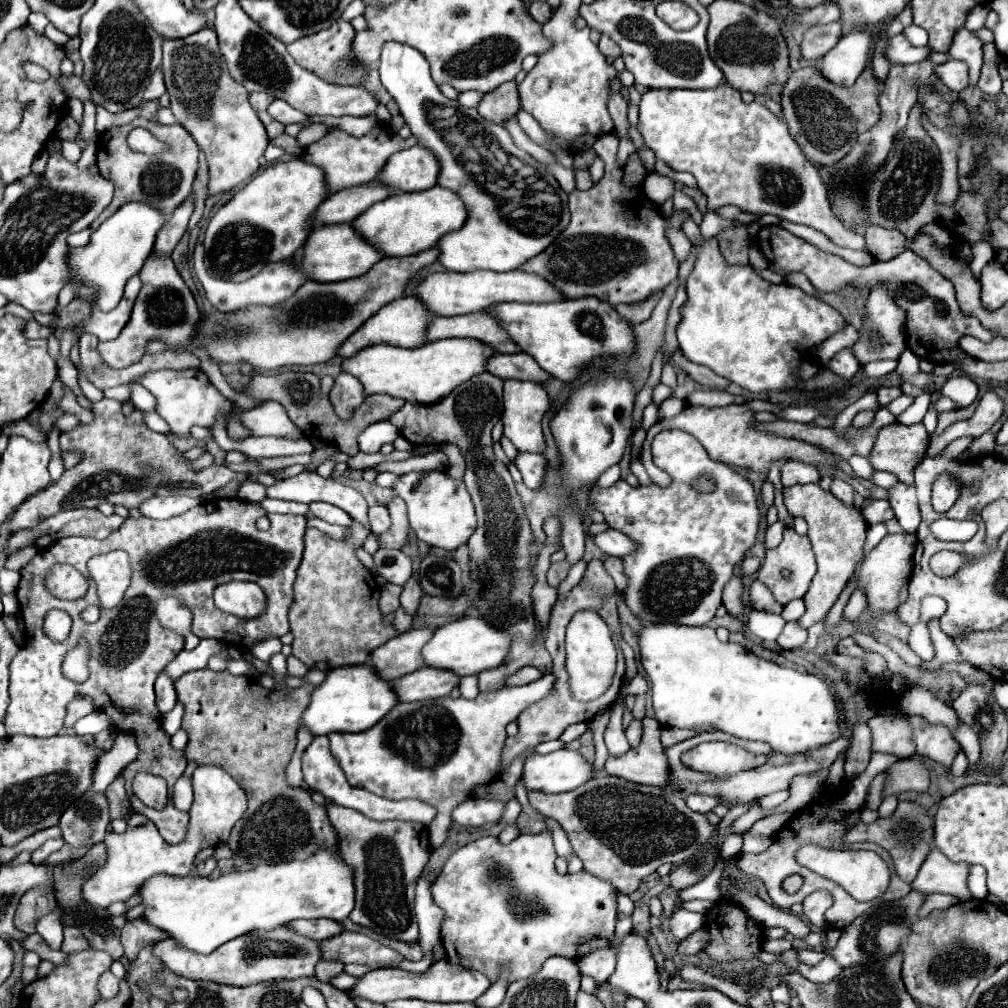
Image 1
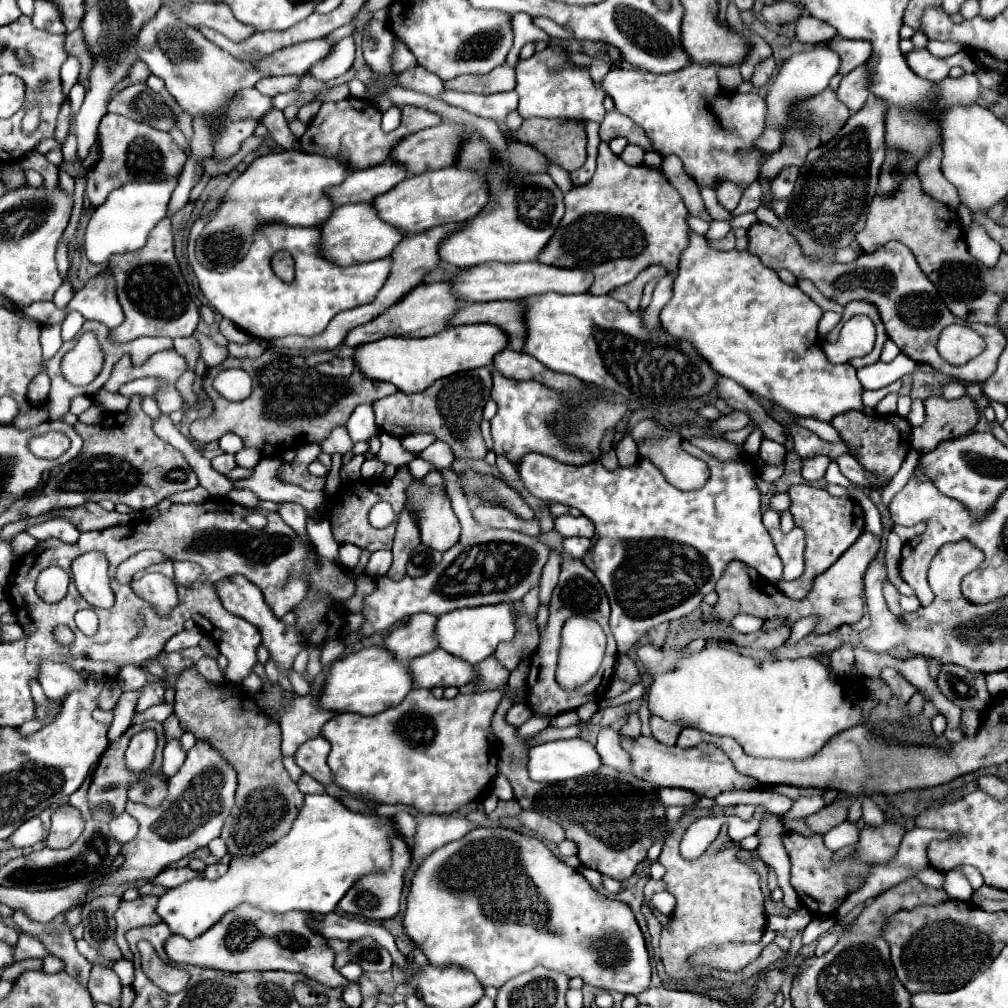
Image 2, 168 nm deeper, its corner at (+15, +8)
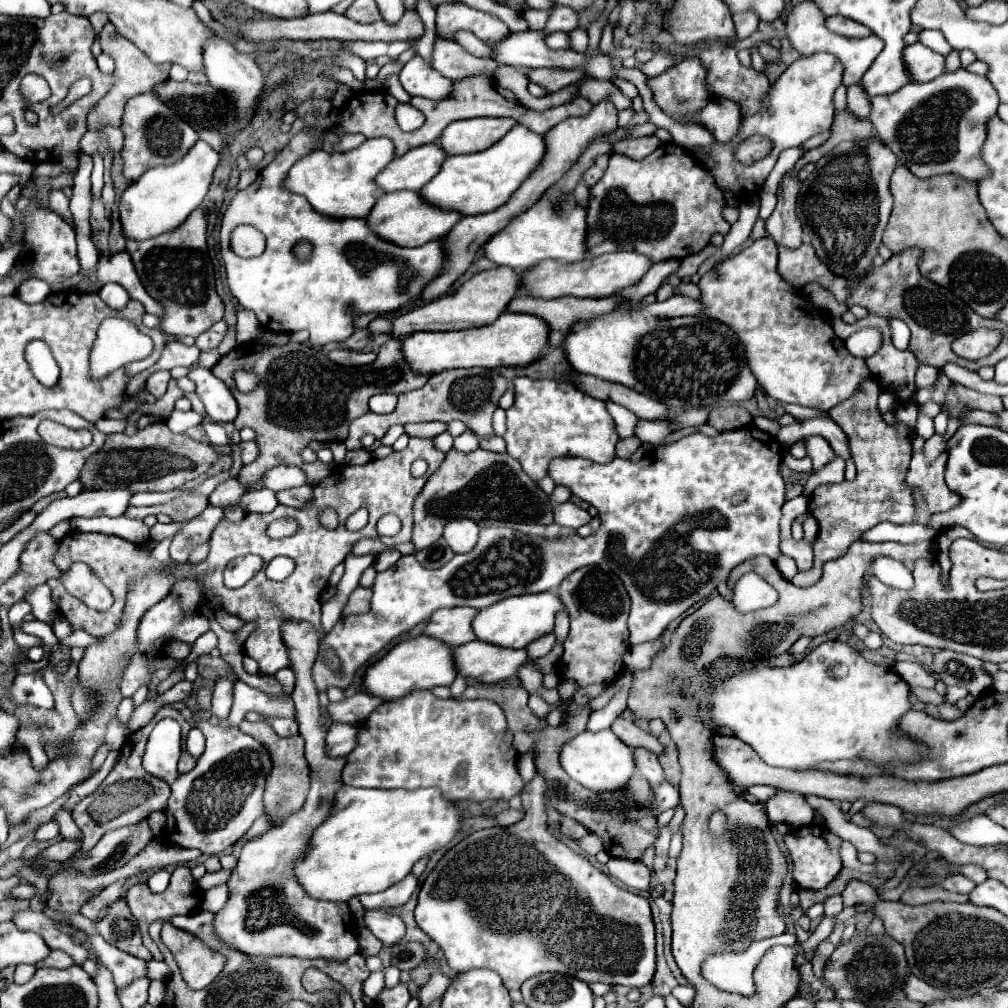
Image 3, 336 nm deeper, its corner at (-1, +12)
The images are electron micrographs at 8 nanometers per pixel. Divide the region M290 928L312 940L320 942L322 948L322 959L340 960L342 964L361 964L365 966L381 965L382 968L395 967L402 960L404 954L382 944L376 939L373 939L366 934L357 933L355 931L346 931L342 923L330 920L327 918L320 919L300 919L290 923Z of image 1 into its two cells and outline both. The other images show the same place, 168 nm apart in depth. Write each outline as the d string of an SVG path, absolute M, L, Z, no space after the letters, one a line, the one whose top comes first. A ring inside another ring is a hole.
M327 918L294 920L289 926L298 934L320 943L322 940L330 940L334 936L343 935L343 932L346 931L342 923Z
M344 931L343 935L330 940L322 940L322 959L340 960L342 964L361 964L365 966L381 965L382 968L395 967L404 954L382 944L366 934Z

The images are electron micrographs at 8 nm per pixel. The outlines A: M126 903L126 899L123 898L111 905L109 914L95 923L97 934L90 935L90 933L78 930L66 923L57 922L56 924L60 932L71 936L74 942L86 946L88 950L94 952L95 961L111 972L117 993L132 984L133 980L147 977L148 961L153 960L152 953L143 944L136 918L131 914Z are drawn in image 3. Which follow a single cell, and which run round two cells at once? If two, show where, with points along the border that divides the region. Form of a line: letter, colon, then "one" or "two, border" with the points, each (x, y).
A: two, border (97, 932), (113, 946), (147, 961)

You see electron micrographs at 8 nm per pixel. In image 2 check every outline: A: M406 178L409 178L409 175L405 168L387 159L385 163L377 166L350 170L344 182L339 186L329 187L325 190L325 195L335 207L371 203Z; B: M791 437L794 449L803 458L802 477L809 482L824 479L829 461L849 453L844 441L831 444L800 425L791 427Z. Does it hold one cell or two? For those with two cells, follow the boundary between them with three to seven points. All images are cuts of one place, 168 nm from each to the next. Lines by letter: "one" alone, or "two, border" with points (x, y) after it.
A: one
B: two, border (830, 459), (826, 455), (819, 454), (803, 460)

